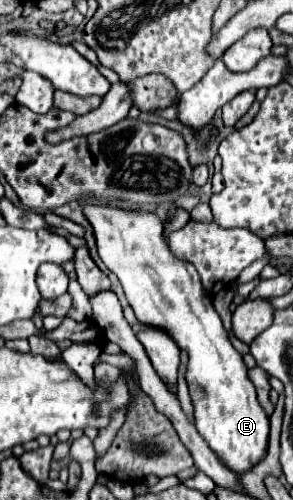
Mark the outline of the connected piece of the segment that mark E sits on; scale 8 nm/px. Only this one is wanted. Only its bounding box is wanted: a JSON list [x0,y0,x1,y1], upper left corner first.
[84,206,268,474]

